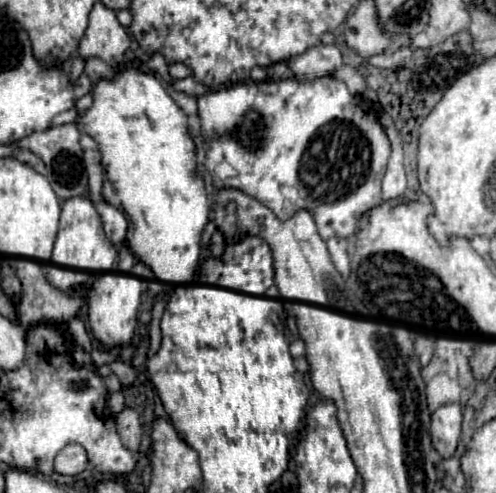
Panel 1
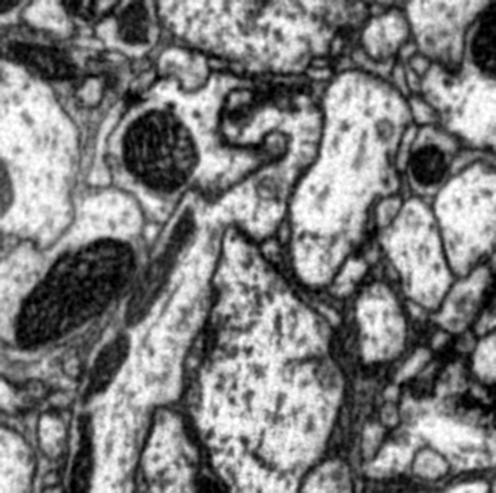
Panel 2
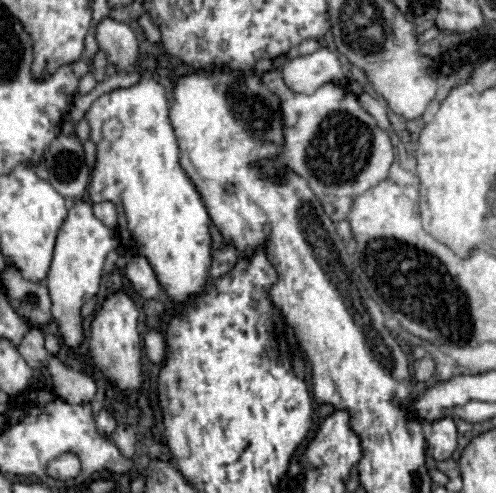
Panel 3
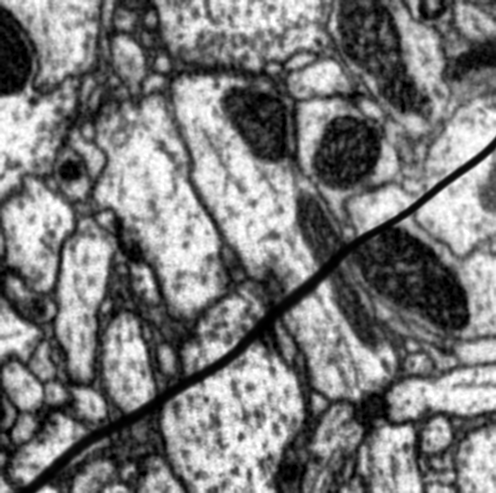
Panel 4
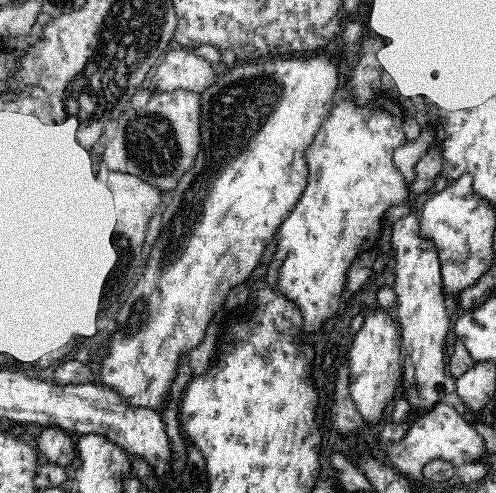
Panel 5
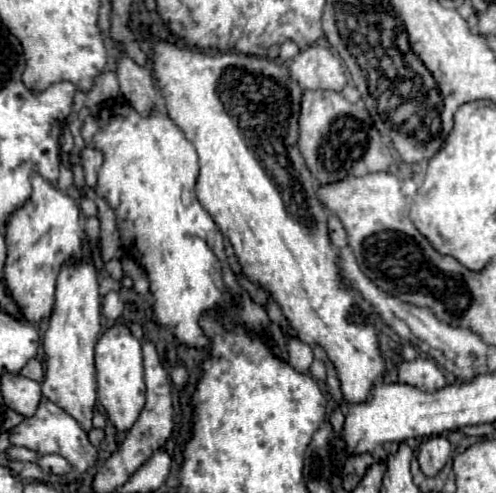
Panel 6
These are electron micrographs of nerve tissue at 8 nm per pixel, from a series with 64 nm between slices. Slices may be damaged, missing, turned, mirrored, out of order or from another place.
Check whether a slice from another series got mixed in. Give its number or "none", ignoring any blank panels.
none

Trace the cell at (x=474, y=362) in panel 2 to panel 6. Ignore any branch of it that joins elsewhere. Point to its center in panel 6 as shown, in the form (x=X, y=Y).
(x=21, y=393)

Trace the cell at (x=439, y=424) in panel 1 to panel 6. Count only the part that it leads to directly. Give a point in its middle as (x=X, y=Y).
(x=432, y=459)

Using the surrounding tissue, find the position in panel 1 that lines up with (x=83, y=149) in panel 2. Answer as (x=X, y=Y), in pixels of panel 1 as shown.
(x=413, y=154)

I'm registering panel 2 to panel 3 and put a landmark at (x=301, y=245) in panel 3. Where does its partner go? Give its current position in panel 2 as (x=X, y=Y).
(x=194, y=245)

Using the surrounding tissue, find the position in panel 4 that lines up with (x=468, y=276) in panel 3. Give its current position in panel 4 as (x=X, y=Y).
(x=463, y=270)

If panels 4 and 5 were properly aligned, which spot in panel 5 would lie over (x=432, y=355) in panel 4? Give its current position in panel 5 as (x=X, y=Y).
(x=58, y=361)

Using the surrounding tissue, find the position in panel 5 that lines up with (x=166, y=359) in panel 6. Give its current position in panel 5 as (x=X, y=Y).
(x=331, y=354)

